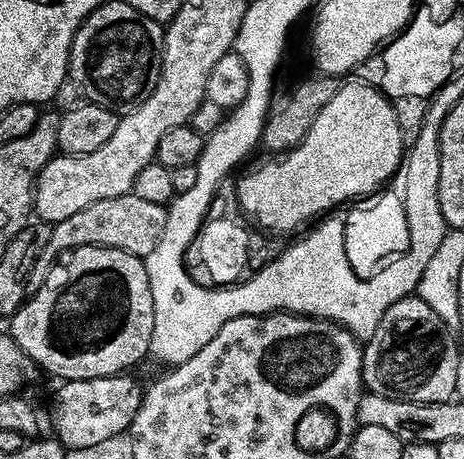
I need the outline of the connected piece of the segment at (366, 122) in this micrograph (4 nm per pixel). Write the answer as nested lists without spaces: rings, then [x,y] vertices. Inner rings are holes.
[[[345,83],[326,99],[308,134],[298,146],[292,147],[283,158],[265,162],[238,180],[237,200],[242,210],[271,232],[293,232],[309,221],[312,223],[314,218],[334,211],[331,209],[347,200],[376,193],[383,186],[381,184],[396,172],[400,162],[402,165],[405,156],[401,126],[392,106],[392,101],[374,85]]]

